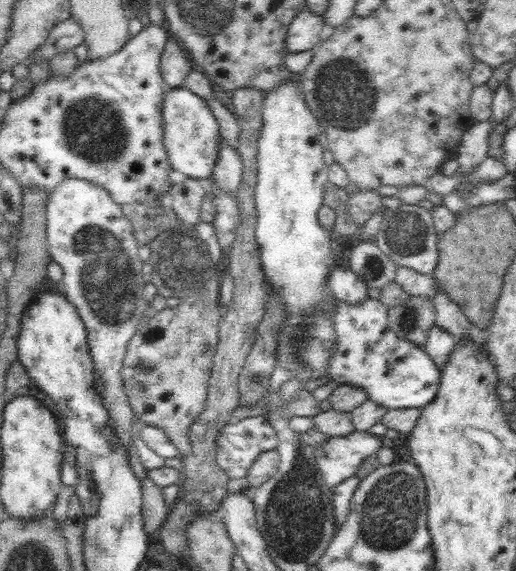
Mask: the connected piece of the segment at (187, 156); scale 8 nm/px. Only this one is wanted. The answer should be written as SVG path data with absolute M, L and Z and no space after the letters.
M183 86L168 87L165 91L162 106L163 142L174 170L182 172L188 177L204 180L213 175L213 169L218 159L221 144L219 125L212 114L207 100L202 99Z

